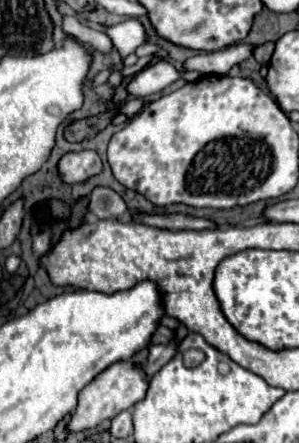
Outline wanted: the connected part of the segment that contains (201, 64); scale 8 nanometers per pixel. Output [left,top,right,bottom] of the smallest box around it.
[184,42,256,76]

